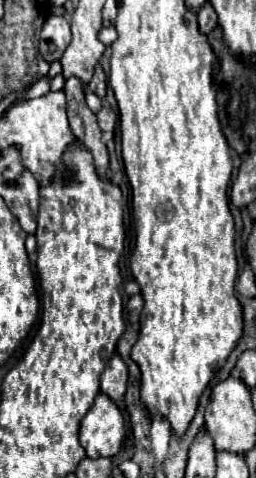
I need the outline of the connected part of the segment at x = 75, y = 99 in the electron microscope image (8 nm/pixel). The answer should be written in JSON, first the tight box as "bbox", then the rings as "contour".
{"bbox":[64,78,108,176],"contour":[[[68,78],[64,86],[64,94],[68,100],[68,120],[74,136],[86,144],[88,150],[94,154],[94,164],[98,168],[98,174],[104,176],[108,166],[108,150],[106,144],[102,144],[100,136],[102,130],[98,126],[96,114],[86,106],[84,98],[84,84],[78,78]]]}

